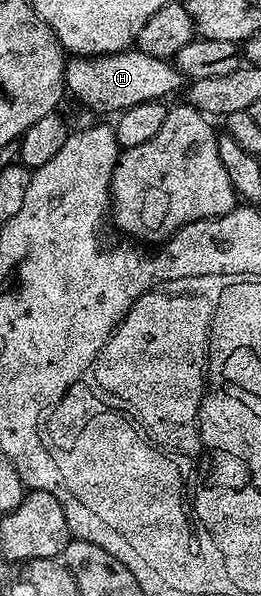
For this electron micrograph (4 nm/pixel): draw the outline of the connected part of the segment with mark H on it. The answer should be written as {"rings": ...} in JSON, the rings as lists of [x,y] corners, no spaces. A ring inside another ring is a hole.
{"rings":[[[129,48],[121,54],[105,54],[103,56],[72,56],[67,59],[64,67],[64,85],[69,95],[73,94],[84,106],[89,106],[96,116],[115,116],[120,111],[130,108],[134,104],[159,102],[168,100],[171,94],[176,94],[185,89],[186,79],[178,67],[171,61],[154,56],[146,56],[146,52]]]}

